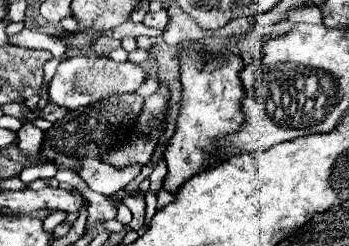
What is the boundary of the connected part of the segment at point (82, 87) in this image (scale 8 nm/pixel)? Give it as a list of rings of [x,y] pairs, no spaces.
[[[65,57],[59,63],[57,73],[49,85],[49,97],[59,107],[79,109],[79,107],[91,105],[99,99],[105,99],[109,95],[137,91],[137,87],[145,81],[145,77],[147,77],[147,73],[131,61],[119,63],[109,57]]]

